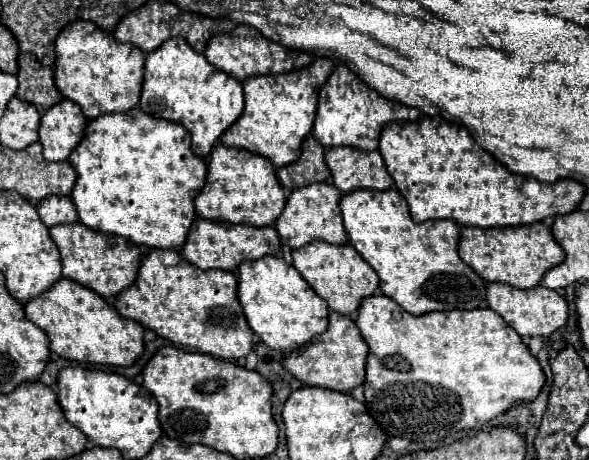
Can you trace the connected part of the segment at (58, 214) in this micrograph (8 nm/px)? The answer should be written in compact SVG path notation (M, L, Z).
M52 195L52 197L38 203L38 213L40 213L40 219L46 227L78 221L78 213L76 213L76 207L72 205L70 197Z

